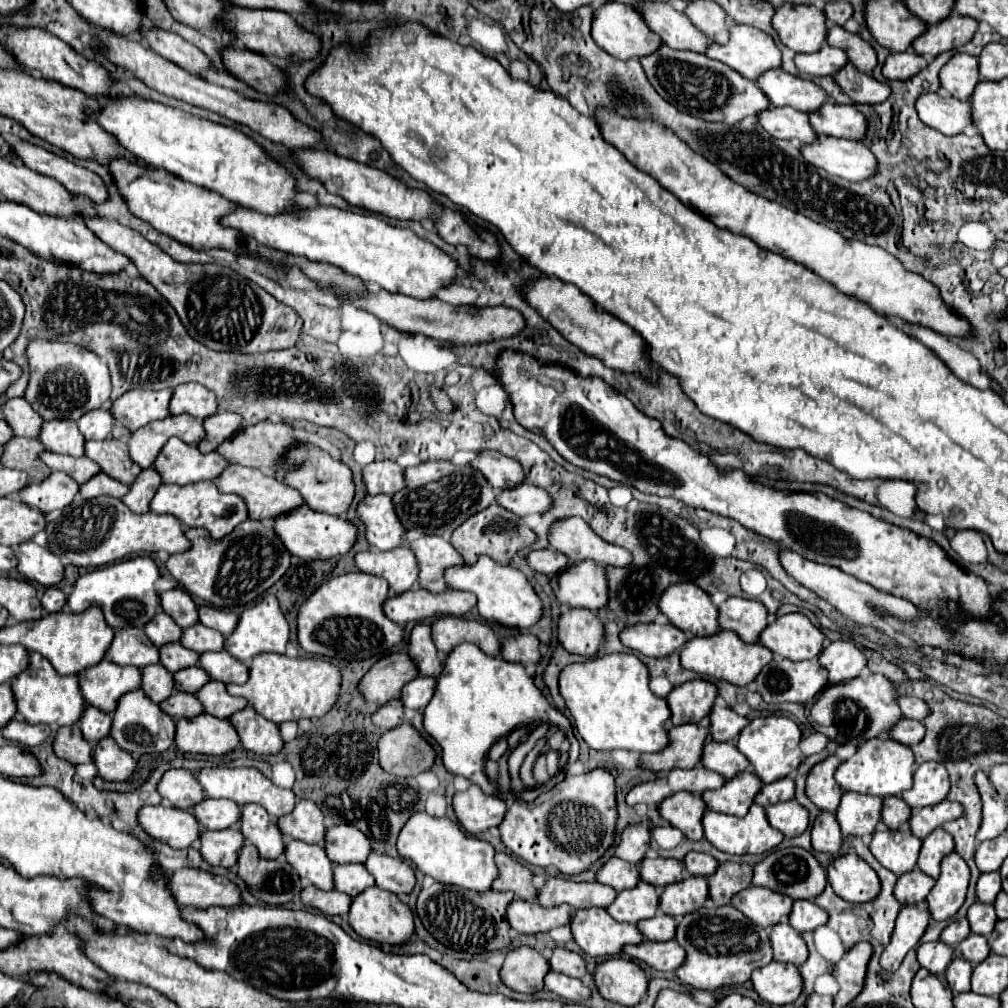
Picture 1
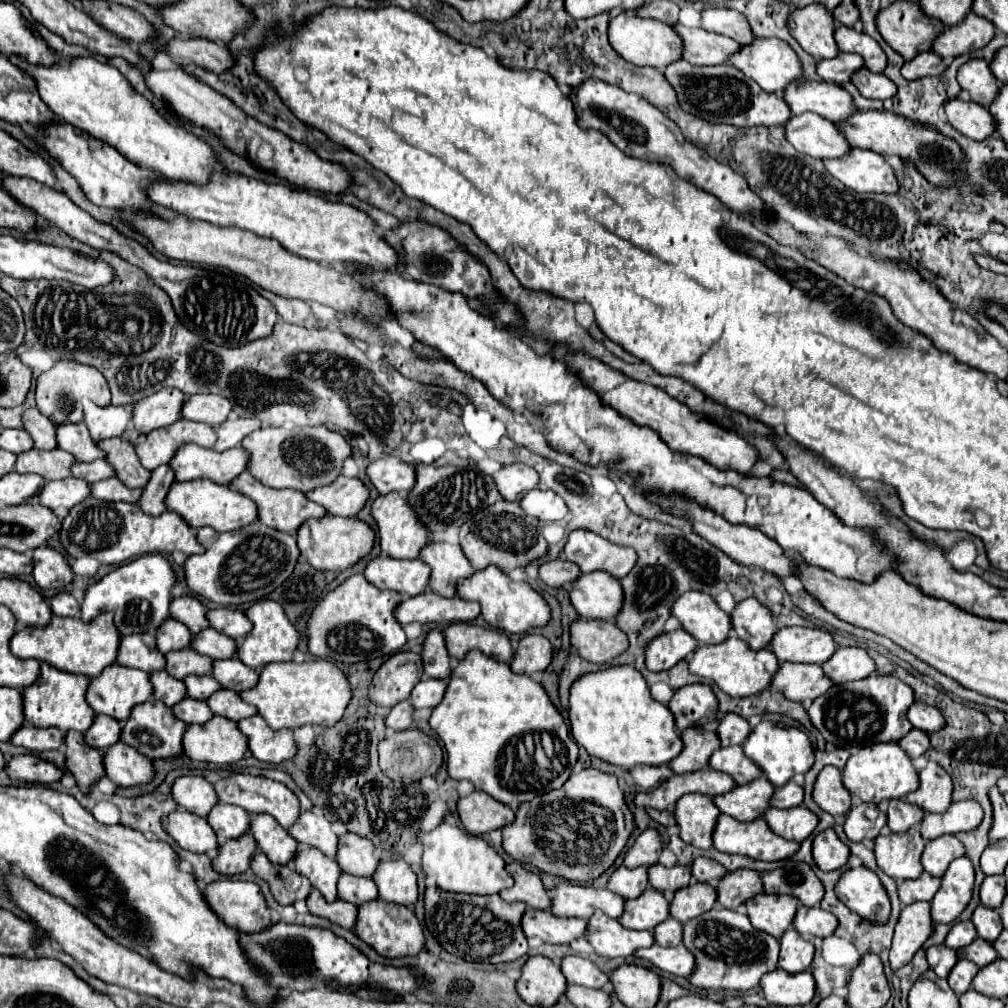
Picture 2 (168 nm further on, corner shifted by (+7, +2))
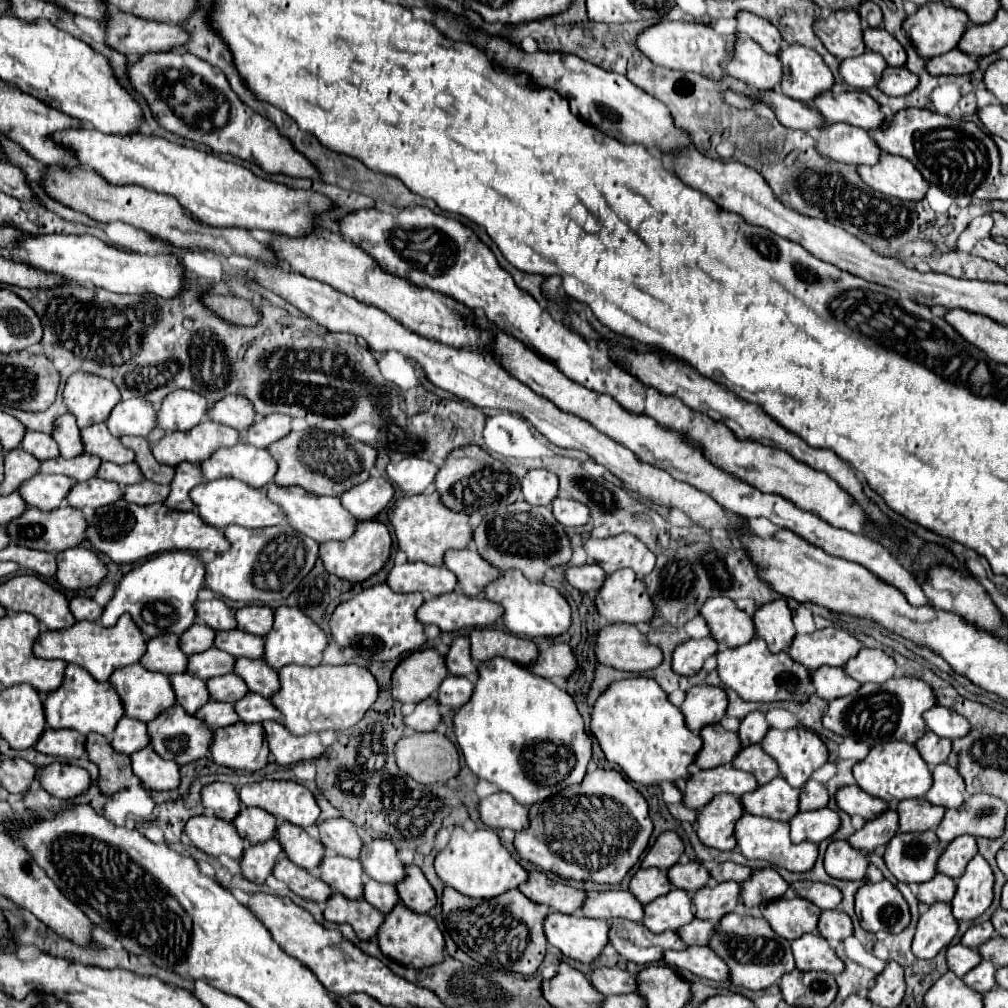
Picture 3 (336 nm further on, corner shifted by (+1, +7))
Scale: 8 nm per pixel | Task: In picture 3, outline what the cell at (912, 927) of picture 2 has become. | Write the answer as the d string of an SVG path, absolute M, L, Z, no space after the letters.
M949 903L931 905L917 923L917 933L913 939L913 953L919 959L935 957L943 947L947 947L959 931L959 923L951 913Z

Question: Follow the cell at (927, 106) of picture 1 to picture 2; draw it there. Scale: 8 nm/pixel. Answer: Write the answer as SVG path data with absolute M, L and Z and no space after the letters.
M951 98L943 104L947 122L967 138L985 140L993 134L993 120L985 106L975 102L965 102L959 98Z

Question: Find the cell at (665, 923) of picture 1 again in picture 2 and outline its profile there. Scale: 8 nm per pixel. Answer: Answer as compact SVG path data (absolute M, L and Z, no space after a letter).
M669 916L669 920L663 920L653 928L653 936L659 946L677 946L681 944L681 922Z

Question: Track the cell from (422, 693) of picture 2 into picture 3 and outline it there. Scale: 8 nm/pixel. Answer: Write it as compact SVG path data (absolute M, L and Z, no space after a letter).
M447 675L437 691L439 703L451 709L459 709L463 703L467 703L467 699L471 699L471 695L473 695L473 683L465 677L455 675Z

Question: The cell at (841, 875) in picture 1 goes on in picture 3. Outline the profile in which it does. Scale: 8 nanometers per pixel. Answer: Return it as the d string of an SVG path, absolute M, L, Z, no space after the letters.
M887 879L879 881L879 883L871 883L867 881L859 891L857 891L857 897L855 897L855 911L859 915L859 921L861 921L861 927L867 929L867 931L887 931L887 933L901 933L909 923L911 923L911 911L909 911L909 905L907 901L903 899L901 891L889 883Z

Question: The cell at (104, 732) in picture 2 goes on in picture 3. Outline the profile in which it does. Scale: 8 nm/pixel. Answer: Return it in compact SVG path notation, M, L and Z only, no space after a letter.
M123 717L113 733L113 749L125 755L133 755L135 751L141 751L143 747L149 745L149 735L147 735L147 725L137 719Z

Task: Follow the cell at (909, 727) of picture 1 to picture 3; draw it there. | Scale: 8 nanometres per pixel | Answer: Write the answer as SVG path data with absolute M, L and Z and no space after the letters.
M927 731L923 739L919 739L917 743L917 749L921 753L921 757L931 765L941 765L947 761L949 753L951 753L951 739L943 739L943 737L937 737L935 733Z

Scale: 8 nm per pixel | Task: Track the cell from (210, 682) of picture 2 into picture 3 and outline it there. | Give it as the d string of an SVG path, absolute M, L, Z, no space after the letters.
M235 673L223 675L219 679L209 679L207 689L211 691L211 699L227 703L237 703L239 699L243 699L243 695L247 695L247 685Z

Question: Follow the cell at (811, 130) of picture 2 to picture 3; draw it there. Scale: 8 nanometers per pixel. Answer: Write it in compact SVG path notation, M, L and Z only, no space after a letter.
M845 123L825 125L817 137L817 149L829 159L849 165L875 165L883 153L867 131Z

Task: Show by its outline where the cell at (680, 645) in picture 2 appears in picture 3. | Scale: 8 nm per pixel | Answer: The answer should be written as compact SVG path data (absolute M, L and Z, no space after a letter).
M689 639L687 643L679 645L673 653L673 671L685 677L693 677L701 671L705 659L715 655L719 651L719 645L715 639Z

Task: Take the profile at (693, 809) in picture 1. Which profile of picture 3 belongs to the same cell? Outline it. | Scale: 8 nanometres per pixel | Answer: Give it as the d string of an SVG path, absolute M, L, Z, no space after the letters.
M717 795L709 805L705 805L699 811L697 817L697 835L699 839L713 849L733 851L737 847L735 841L735 823L743 815L741 799L735 799L735 795Z

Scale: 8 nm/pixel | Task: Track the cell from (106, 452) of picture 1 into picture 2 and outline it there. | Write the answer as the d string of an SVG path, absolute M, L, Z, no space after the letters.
M105 438L99 440L97 446L105 452L105 460L127 488L143 488L147 484L151 472L141 466L131 442L123 438Z

